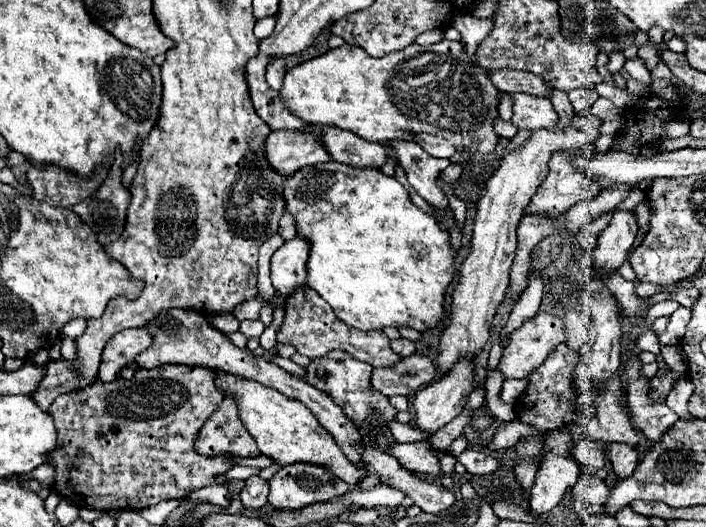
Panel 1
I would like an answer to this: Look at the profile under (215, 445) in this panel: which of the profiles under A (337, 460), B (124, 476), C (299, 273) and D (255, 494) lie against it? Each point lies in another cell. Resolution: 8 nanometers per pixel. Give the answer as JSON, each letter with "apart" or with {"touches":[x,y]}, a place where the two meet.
{"A":{"touches":[242,422]},"B":{"touches":[200,430]},"C":"apart","D":"apart"}

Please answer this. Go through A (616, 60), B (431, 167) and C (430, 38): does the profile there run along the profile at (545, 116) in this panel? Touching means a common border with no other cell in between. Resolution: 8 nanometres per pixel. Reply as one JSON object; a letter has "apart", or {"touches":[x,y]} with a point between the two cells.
{"A":"apart","B":"apart","C":"apart"}

